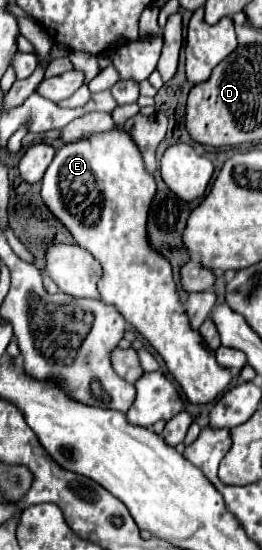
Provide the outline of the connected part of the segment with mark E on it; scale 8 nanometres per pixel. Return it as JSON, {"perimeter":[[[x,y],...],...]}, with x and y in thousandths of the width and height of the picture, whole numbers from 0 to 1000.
{"perimeter":[[[469,235],[240,264],[172,311],[156,344],[172,376],[248,409],[279,438],[385,478],[393,500],[370,515],[385,547],[462,562],[462,573],[599,635],[729,733],[798,733],[874,704],[889,682],[828,660],[767,605],[729,595],[660,515],[660,485],[569,438],[561,395],[592,351],[592,325],[553,311],[523,264]]]}

